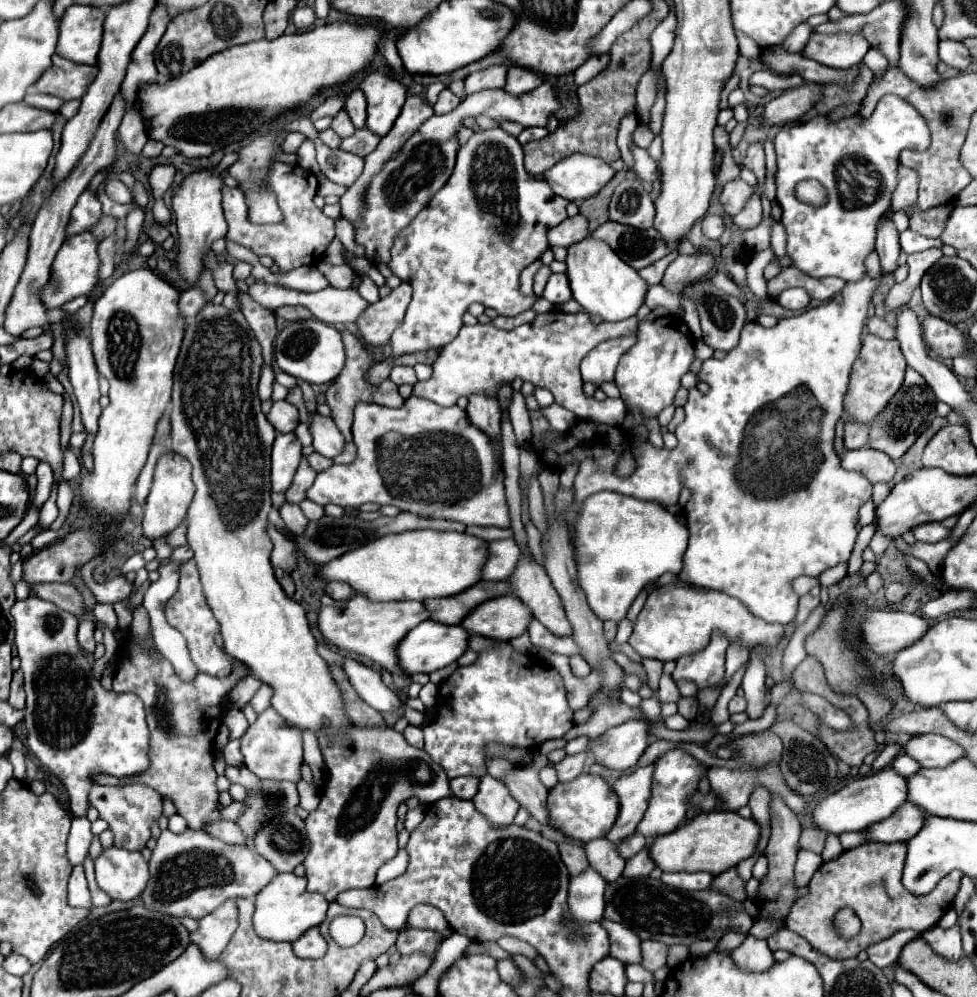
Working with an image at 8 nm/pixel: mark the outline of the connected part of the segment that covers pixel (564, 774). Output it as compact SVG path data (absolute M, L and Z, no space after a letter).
M587 751L577 753L577 755L567 755L563 761L551 763L551 765L555 767L559 781L565 783L565 781L573 781L581 773L585 773L585 759L587 759Z

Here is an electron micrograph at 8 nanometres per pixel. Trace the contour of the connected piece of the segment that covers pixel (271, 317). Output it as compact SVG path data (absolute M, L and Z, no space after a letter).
M237 291L237 301L239 301L241 309L245 311L245 319L247 319L249 327L253 329L257 341L263 347L263 357L267 359L267 363L271 363L273 339L277 335L275 313L269 309L261 309L261 305L257 305L255 299L251 299L251 295L243 293L243 291Z

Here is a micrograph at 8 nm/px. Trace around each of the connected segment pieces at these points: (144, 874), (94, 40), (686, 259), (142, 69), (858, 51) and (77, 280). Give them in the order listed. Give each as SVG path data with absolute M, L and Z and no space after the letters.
M119 847L103 849L95 861L95 873L99 887L115 901L135 901L151 879L143 855Z
M71 5L61 17L57 55L75 63L97 63L105 11L99 7Z
M699 249L697 255L679 255L665 271L663 287L667 287L673 293L681 293L683 287L697 281L705 273L709 273L715 265L715 255L711 251Z
M159 7L159 15L153 13L145 35L141 37L141 41L133 49L125 81L121 85L123 93L125 93L125 99L127 99L127 105L131 105L135 101L135 93L137 93L137 87L141 83L155 83L155 79L157 79L153 51L155 51L159 39L163 37L163 31L167 29L167 23L169 23L167 13L165 13L163 7Z
M811 35L809 43L803 49L803 55L835 69L849 69L855 63L861 63L869 43L863 35Z
M79 233L79 235L67 237L65 243L61 245L61 249L57 251L55 261L51 265L51 279L41 291L43 305L47 309L55 309L77 295L89 295L97 283L97 267L99 267L99 259L97 259L95 237L91 233Z

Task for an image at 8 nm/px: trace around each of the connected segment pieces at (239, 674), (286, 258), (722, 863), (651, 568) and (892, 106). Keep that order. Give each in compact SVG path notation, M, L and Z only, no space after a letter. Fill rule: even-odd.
M129 635L117 671L113 675L113 689L117 693L137 693L147 711L147 725L151 731L151 767L143 775L133 775L127 779L99 775L95 783L108 786L124 786L129 783L143 783L153 787L159 795L169 783L169 793L165 795L177 807L177 813L187 821L189 829L205 831L207 825L223 821L219 803L219 791L215 787L217 773L213 769L213 739L223 721L223 711L233 687L249 675L247 665L233 659L233 673L227 677L211 677L199 673L193 681L183 681L173 665L165 657L153 657L153 637Z
M275 163L267 177L271 189L277 193L279 207L283 211L283 223L277 225L251 225L247 221L247 205L243 191L239 187L223 187L223 213L229 225L227 239L251 249L257 255L269 255L279 265L281 271L289 271L301 265L313 265L317 259L323 259L327 245L335 237L333 219L325 217L321 209L315 207L313 199L317 193L317 177L299 165Z
M711 811L681 823L677 831L653 837L647 849L661 871L707 871L719 875L753 855L757 839L759 825L753 819L743 819L735 811Z
M601 491L595 495L589 495L573 521L573 541L575 541L575 563L577 563L577 579L579 587L585 591L587 603L591 611L599 619L613 619L621 621L635 597L641 593L641 589L649 583L659 579L663 573L679 573L681 571L681 559L687 549L685 541L685 525L677 523L675 515L665 511L661 505L653 501L639 501L633 497L625 497L611 491Z
M887 95L877 103L877 109L869 119L861 115L841 117L837 121L827 115L817 115L805 123L783 127L775 137L777 153L777 203L783 209L781 223L787 231L787 255L795 267L813 277L841 277L847 283L855 283L865 275L865 259L875 251L875 235L883 217L891 211L891 195L897 187L899 151L912 149L924 151L929 147L929 129L923 117L903 99ZM805 179L817 179L827 189L827 203L811 207L799 203L795 197L795 185Z

